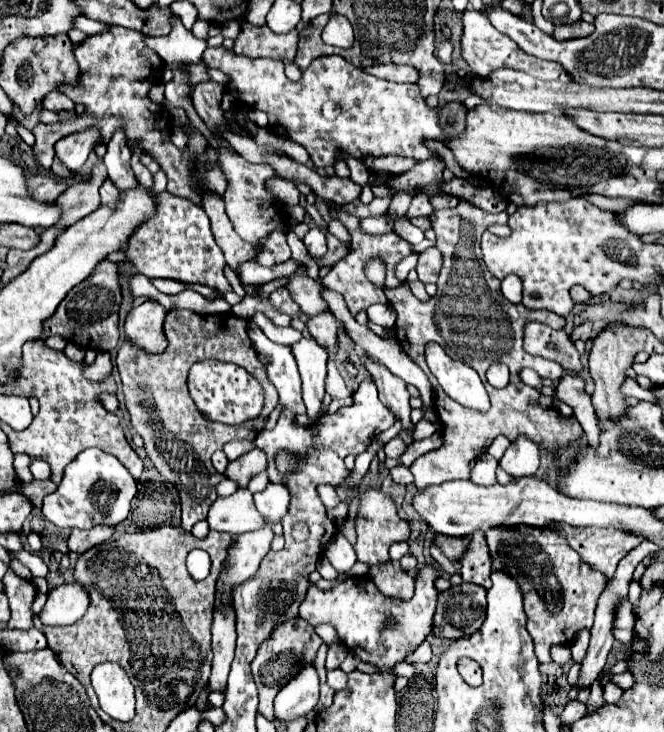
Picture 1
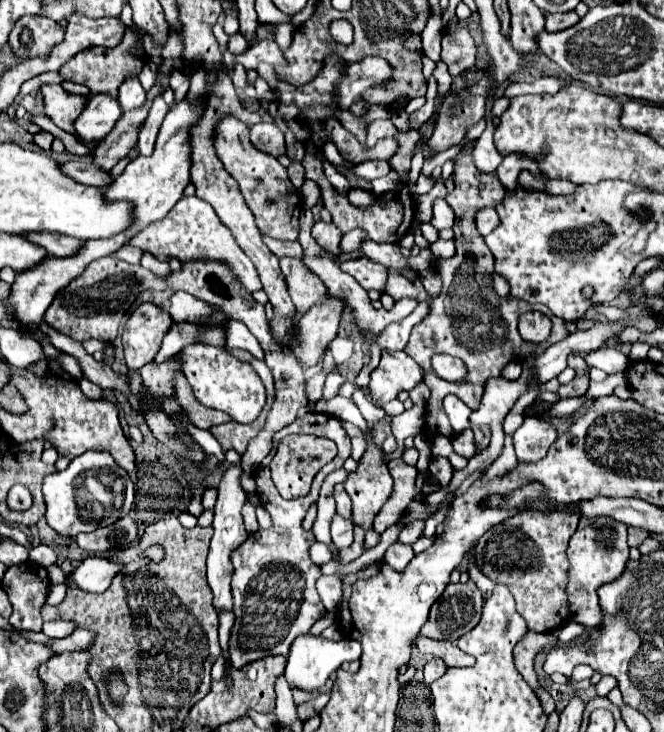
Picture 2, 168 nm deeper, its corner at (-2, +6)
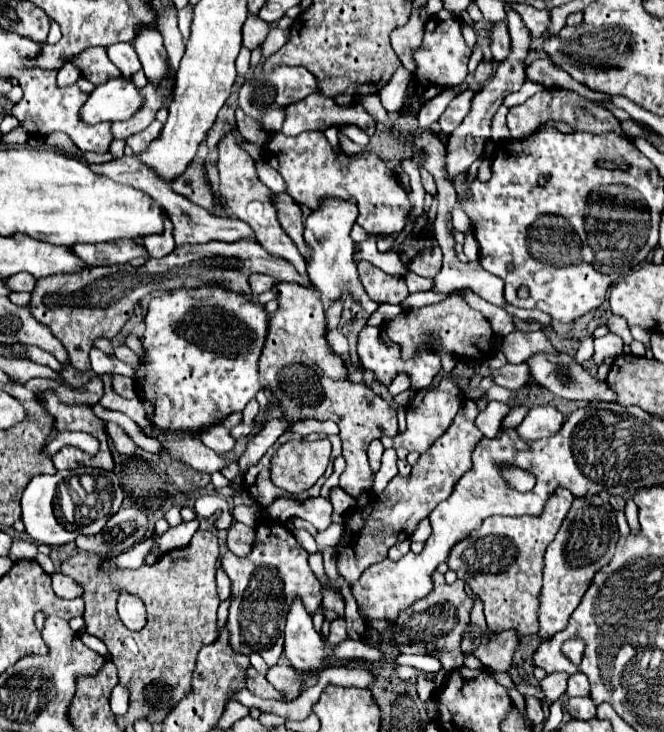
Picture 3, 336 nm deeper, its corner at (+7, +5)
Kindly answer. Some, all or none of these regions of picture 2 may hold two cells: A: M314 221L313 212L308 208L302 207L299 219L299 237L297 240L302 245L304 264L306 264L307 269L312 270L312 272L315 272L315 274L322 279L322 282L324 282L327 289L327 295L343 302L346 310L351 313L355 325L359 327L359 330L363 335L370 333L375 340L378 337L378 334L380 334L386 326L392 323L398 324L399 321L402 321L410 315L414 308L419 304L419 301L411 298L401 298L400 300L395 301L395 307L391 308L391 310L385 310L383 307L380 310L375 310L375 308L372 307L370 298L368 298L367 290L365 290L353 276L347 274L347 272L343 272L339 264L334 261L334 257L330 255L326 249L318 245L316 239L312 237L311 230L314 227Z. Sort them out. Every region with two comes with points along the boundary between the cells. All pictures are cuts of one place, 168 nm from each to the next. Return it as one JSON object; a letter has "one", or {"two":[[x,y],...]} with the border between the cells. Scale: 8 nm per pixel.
{"A":"one"}

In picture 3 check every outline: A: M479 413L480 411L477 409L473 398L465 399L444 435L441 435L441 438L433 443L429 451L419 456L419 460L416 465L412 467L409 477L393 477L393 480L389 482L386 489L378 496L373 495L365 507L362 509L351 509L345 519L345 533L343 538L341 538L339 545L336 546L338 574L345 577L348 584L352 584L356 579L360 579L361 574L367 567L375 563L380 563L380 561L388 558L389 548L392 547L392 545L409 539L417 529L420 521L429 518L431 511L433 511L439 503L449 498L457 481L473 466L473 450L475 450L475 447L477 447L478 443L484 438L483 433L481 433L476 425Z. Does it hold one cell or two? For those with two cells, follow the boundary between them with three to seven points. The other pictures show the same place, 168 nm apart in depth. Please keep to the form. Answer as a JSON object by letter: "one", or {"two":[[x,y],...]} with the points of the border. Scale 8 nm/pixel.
{"A":"one"}

